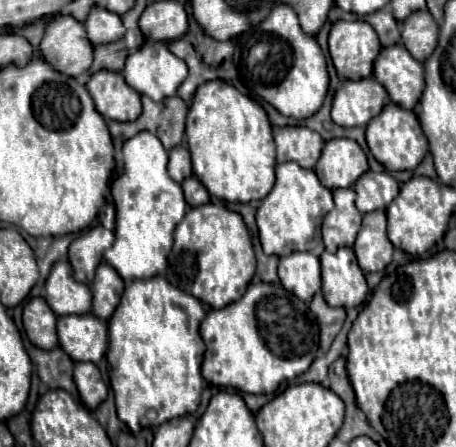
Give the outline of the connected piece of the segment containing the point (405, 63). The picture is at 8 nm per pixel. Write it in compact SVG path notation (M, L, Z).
M400 44L382 48L374 62L374 78L386 88L390 100L406 110L412 110L422 96L422 64Z

